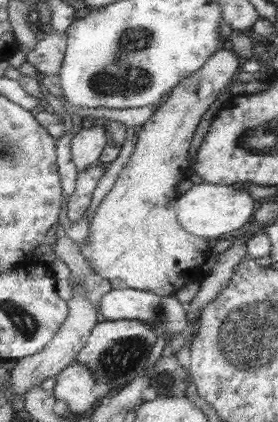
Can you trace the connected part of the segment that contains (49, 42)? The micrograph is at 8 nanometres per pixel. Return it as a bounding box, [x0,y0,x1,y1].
[20,32,68,75]

